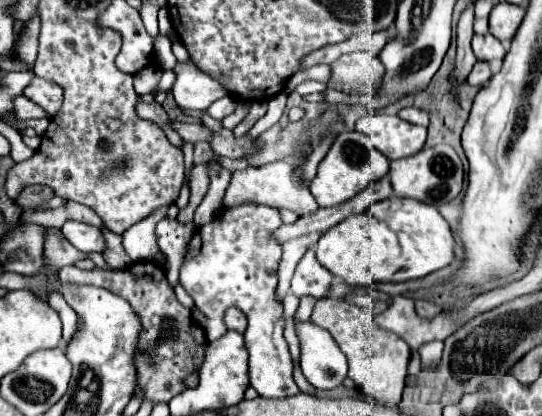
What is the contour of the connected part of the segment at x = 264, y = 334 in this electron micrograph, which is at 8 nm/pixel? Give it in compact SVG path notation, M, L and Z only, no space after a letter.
M237 205L235 209L225 209L221 211L213 221L207 225L201 225L195 229L193 237L187 243L187 251L183 257L183 265L179 269L179 283L183 289L193 297L197 309L205 315L205 335L207 341L215 341L226 332L226 325L223 316L229 307L241 309L247 319L249 327L245 331L245 345L249 351L249 377L251 377L251 387L257 393L263 393L265 397L289 397L299 393L299 387L293 381L293 361L287 349L287 341L283 337L283 303L275 297L277 289L277 267L281 261L281 243L273 237L273 233L283 225L281 215L277 209L267 207L267 205Z

